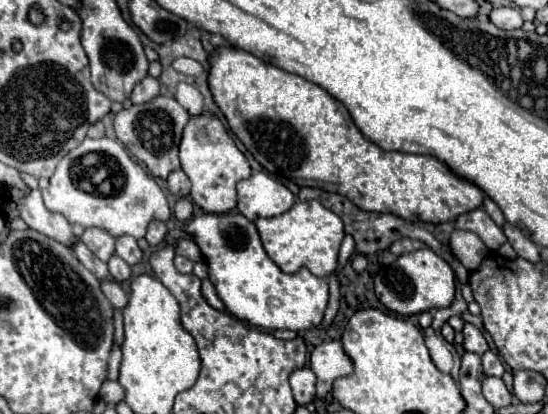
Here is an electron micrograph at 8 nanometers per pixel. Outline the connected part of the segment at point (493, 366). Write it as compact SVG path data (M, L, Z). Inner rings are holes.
M486 351L486 353L482 355L482 365L484 365L484 375L502 377L502 373L504 373L504 365L500 363L498 355L494 355L492 351Z

